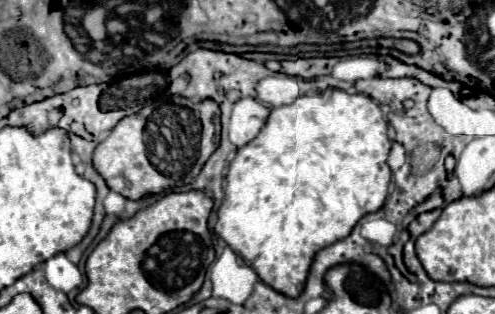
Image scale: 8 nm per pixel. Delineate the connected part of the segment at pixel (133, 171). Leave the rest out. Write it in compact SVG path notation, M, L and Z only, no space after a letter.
M171 98L159 106L147 106L141 112L123 118L111 130L109 138L103 140L95 148L93 166L103 176L103 180L107 182L107 186L113 192L117 192L129 200L141 200L145 196L183 186L189 180L193 182L199 176L199 172L203 170L209 156L217 150L219 134L221 134L219 116L221 116L219 106L213 100L195 102L195 100L187 100L187 98Z

